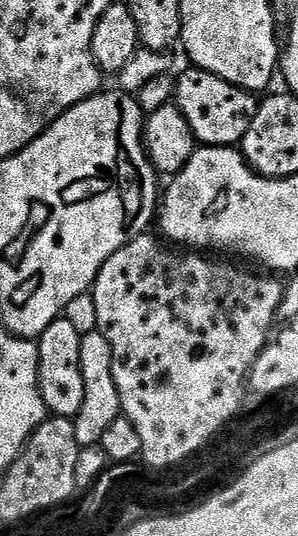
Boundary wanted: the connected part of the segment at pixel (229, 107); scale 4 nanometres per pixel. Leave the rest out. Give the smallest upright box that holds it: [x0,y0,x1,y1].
[173,68,260,147]

